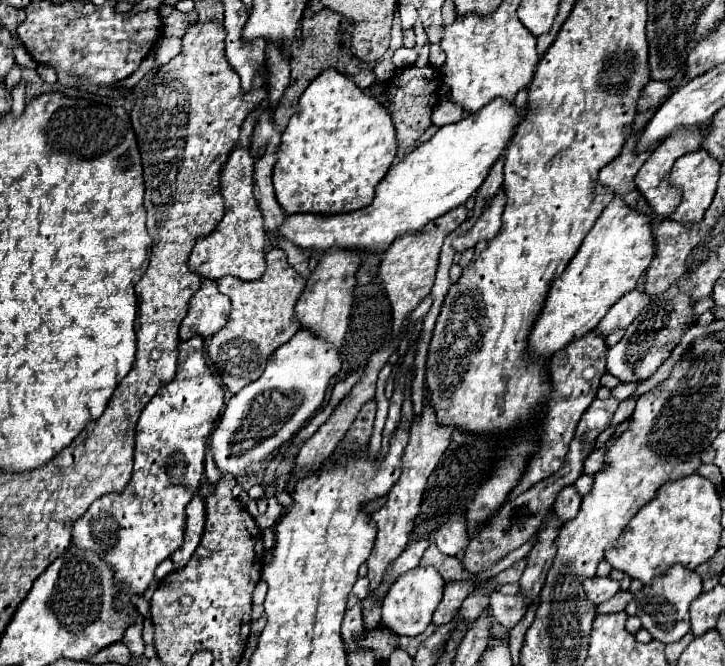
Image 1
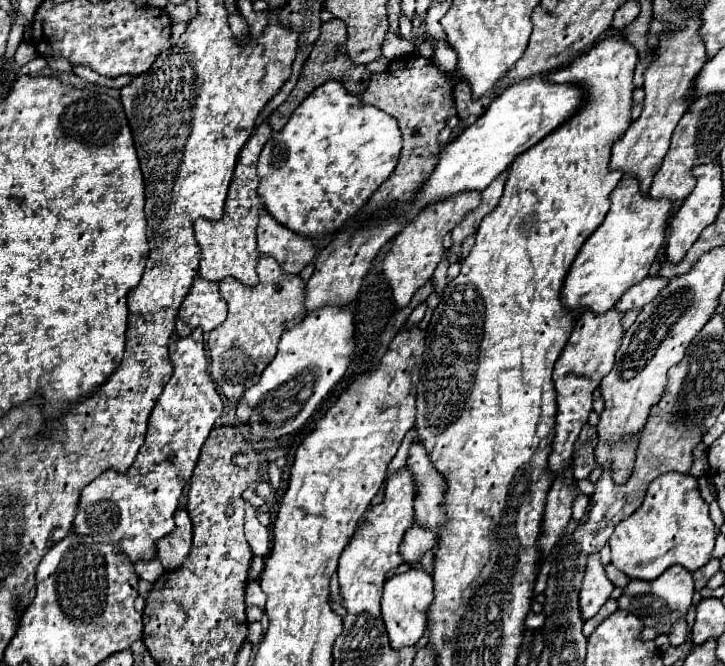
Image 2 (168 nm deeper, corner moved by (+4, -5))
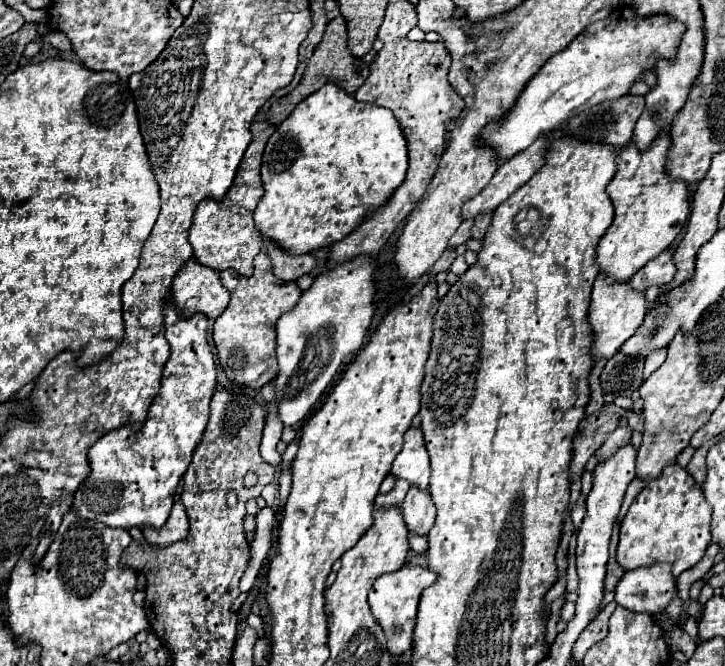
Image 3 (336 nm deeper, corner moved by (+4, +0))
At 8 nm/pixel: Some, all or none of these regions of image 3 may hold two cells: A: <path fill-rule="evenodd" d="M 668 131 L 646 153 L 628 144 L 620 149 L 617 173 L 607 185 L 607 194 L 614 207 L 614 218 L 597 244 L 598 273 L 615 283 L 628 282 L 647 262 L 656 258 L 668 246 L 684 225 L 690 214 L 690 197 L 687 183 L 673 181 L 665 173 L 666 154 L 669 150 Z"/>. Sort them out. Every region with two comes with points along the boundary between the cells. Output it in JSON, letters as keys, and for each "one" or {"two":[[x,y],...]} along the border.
{"A":"one"}

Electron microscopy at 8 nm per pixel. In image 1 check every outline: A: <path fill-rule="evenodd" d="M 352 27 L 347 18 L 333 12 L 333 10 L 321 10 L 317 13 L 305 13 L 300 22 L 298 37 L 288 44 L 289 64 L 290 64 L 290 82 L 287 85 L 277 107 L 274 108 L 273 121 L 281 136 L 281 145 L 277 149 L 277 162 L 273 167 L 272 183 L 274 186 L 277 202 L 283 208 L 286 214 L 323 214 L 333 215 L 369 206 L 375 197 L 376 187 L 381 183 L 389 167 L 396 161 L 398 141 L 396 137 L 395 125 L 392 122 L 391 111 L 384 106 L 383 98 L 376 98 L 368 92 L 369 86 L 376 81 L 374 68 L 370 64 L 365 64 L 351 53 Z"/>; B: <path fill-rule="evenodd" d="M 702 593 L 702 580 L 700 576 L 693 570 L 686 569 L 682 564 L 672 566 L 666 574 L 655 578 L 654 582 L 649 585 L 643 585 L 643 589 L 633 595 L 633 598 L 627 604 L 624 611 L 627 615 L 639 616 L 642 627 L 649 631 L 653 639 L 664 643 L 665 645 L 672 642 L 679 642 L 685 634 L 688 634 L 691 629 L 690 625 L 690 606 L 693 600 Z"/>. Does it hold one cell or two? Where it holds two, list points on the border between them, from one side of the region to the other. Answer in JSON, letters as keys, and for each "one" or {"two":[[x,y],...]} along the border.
{"A":{"two":[[367,89],[362,89],[336,69],[325,69],[298,97],[295,110],[282,133]]},"B":"one"}

